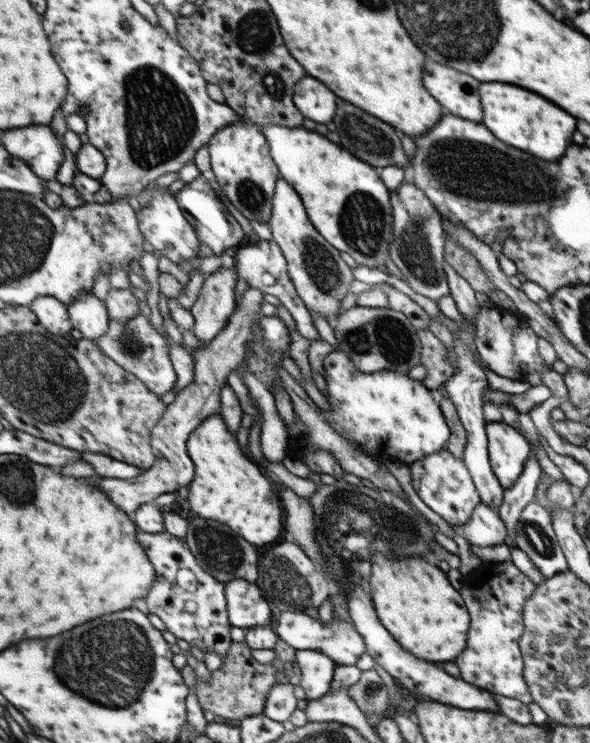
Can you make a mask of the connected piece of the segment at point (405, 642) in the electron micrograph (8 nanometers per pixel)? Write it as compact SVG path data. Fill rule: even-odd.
M382 554L374 556L370 596L379 621L404 650L428 662L454 661L466 648L471 618L461 592L452 587L437 564L432 566L426 560L424 557L386 560Z

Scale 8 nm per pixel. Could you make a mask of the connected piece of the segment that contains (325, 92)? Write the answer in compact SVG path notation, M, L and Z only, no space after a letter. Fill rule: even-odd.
M306 75L295 86L293 103L304 118L326 124L336 114L336 96L316 78Z

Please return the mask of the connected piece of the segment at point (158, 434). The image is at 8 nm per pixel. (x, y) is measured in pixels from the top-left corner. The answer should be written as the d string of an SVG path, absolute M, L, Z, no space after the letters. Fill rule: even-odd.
M249 287L240 298L237 309L229 316L224 327L203 349L192 352L195 362L194 380L183 388L175 400L167 406L160 422L151 430L151 449L155 454L155 463L145 469L142 474L124 480L117 478L95 478L95 483L106 494L110 502L132 516L144 504L152 503L158 496L165 493L176 493L178 489L189 485L195 475L195 464L187 451L187 440L190 433L196 430L209 414L219 413L221 407L221 390L227 382L227 376L245 360L245 347L252 338L251 324L255 314L261 310L264 294L260 290Z

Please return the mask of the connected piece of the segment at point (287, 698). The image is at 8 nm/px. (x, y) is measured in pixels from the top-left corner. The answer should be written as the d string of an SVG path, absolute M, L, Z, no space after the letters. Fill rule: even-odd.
M295 680L287 684L277 683L269 690L263 714L276 722L286 722L296 710L298 699L294 695Z

